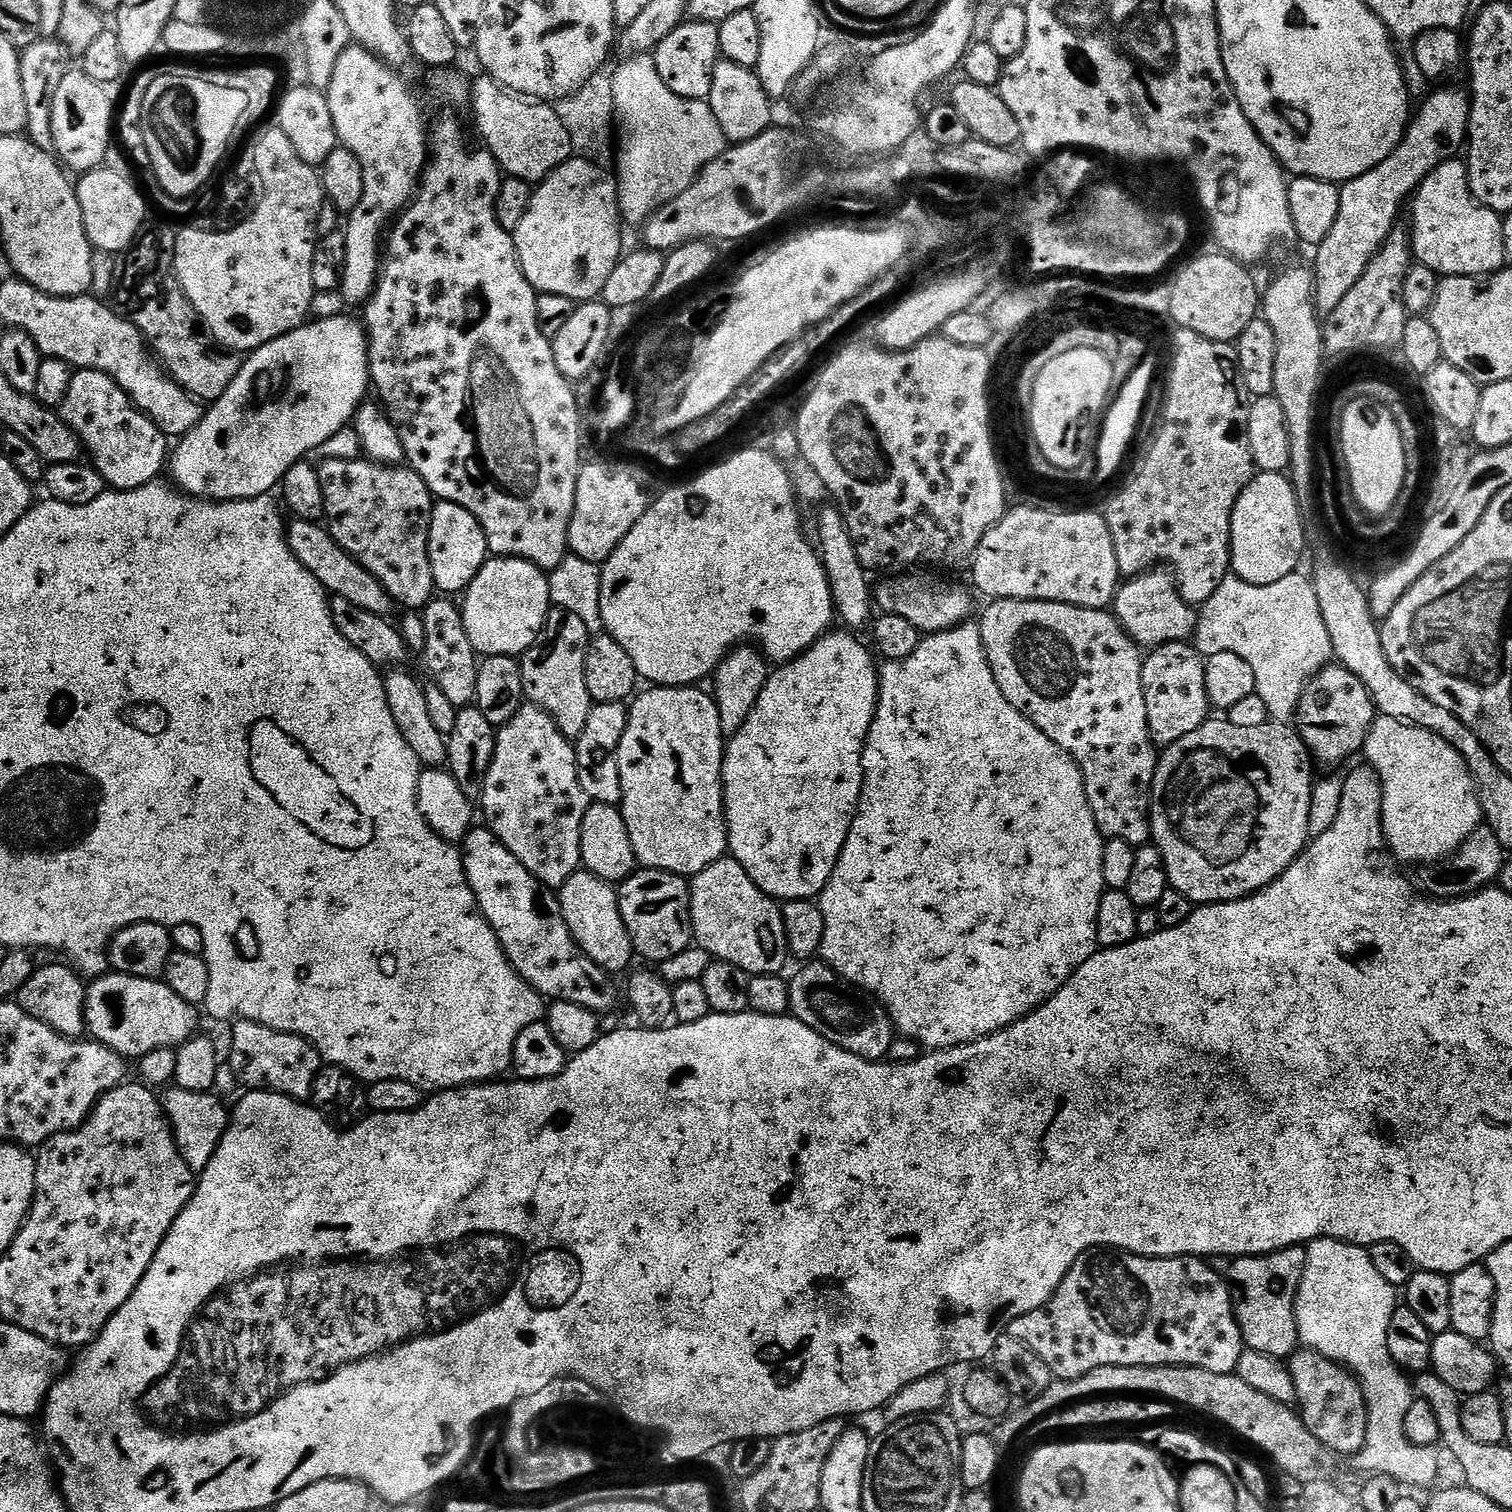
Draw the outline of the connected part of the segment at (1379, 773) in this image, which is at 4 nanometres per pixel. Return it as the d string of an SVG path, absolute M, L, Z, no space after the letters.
M1377 715L1368 731L1362 756L1368 759L1365 760L1367 767L1380 779L1384 791L1382 823L1386 848L1401 865L1428 866L1443 861L1462 847L1476 828L1481 827L1480 803L1476 791L1472 789L1468 767L1452 744L1447 744L1442 737L1430 730L1415 728L1413 724L1406 724L1402 720Z

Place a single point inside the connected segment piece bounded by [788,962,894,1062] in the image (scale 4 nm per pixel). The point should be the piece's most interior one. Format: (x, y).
(816, 996)

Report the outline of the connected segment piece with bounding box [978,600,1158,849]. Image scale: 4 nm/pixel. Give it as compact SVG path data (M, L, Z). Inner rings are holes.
M994 600L987 606L989 608L985 610L984 617L978 620L978 627L984 639L984 649L988 655L992 673L1006 702L1021 709L1024 715L1034 722L1034 726L1038 726L1038 730L1042 730L1046 734L1046 738L1053 740L1057 746L1069 752L1076 759L1086 786L1086 798L1090 802L1090 810L1094 814L1100 835L1108 840L1121 840L1131 844L1135 849L1145 847L1152 838L1150 809L1158 749L1152 743L1146 722L1146 698L1142 690L1144 662L1140 645L1135 644L1128 637L1128 631L1120 625L1115 615L1103 608L1079 608L1049 600Z

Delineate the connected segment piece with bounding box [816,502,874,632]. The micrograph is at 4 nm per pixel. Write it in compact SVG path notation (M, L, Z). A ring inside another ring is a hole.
M833 503L822 507L816 514L816 528L818 530L818 550L821 554L821 560L824 569L827 572L828 581L831 584L831 594L833 598L833 607L840 616L847 629L859 632L865 627L865 630L871 625L874 611L874 594L872 584L868 582L868 570L858 558L857 548L854 546L853 536L846 526L845 519L842 518L840 509Z

